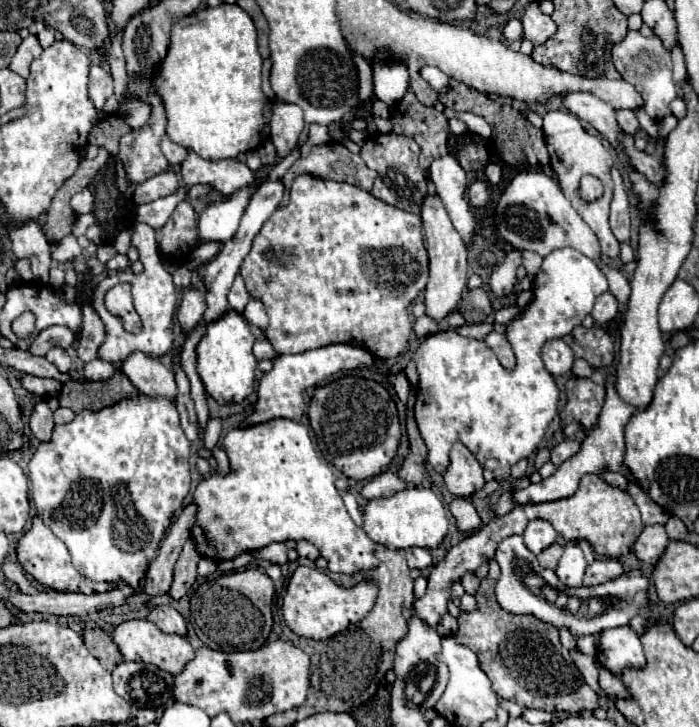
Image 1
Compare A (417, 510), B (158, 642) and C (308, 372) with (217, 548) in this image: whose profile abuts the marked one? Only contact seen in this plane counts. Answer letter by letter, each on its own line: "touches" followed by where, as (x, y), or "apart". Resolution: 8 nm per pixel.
A: touches (368, 535)
B: apart
C: touches (272, 419)

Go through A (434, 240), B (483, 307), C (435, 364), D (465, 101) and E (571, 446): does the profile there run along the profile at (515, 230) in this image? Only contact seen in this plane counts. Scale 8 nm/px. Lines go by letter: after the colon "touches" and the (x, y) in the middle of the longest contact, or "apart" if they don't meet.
A: apart
B: apart
C: touches (586, 257)
D: touches (530, 169)
E: apart

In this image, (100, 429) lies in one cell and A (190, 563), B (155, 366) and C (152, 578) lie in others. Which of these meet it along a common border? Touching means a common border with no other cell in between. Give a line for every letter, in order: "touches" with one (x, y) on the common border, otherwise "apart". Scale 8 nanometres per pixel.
A: apart
B: touches (157, 397)
C: touches (157, 552)

